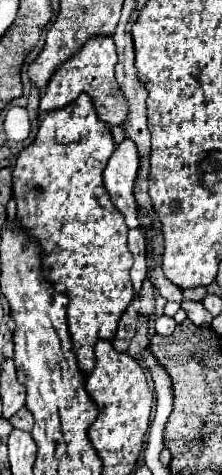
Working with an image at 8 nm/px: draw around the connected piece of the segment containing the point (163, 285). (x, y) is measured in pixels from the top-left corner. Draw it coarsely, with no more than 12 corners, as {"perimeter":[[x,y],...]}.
{"perimeter":[[160,265],[152,271],[152,283],[168,301],[182,301],[182,289],[172,285]]}

